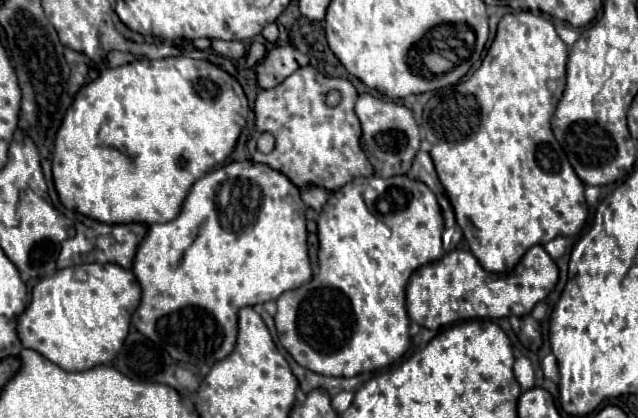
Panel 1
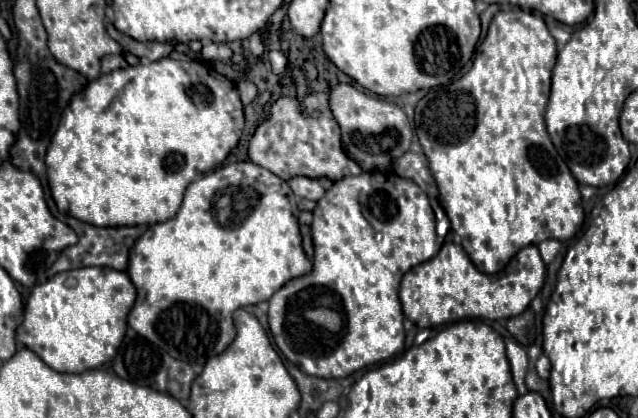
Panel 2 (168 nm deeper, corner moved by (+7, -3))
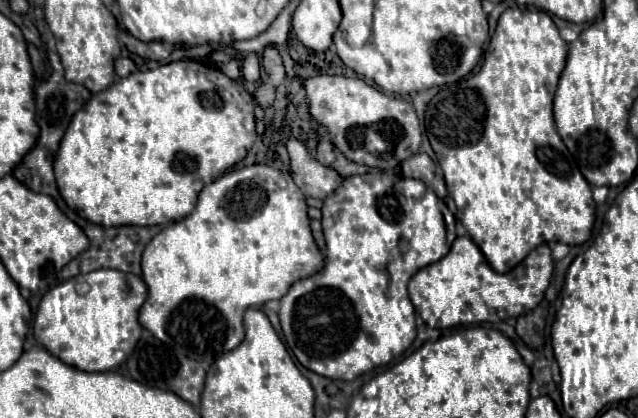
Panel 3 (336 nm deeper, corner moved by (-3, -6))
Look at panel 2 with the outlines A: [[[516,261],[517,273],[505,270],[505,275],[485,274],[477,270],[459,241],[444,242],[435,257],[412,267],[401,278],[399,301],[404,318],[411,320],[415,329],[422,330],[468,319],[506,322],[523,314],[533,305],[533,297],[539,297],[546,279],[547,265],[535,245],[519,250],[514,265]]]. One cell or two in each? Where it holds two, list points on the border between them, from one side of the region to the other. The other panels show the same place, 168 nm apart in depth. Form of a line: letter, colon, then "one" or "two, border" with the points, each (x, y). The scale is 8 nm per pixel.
A: one

